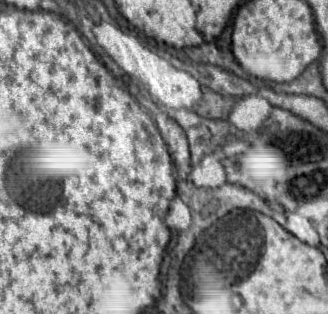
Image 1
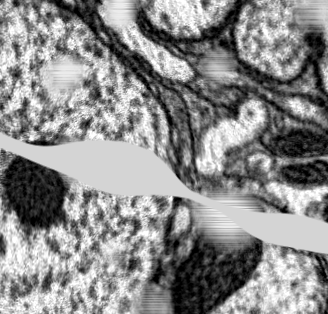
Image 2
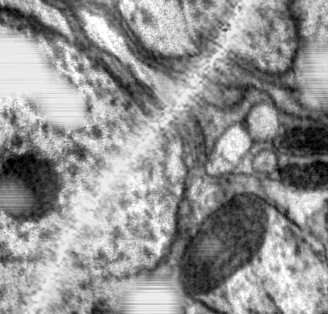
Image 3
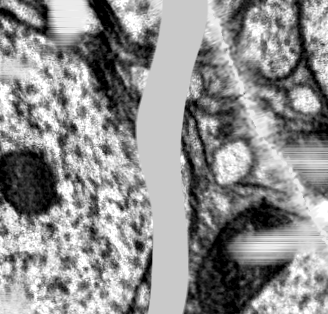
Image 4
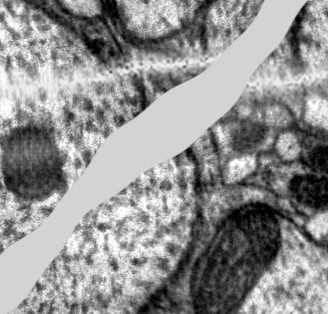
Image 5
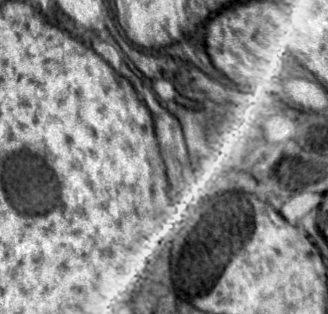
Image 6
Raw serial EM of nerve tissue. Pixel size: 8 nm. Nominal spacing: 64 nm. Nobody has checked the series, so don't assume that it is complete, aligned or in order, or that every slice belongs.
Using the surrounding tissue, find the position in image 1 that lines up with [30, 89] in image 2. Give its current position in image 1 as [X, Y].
[23, 92]

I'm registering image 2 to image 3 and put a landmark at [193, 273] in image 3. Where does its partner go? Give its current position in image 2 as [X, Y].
[183, 300]

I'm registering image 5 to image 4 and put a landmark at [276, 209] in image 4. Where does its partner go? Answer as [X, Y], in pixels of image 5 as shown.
[266, 210]

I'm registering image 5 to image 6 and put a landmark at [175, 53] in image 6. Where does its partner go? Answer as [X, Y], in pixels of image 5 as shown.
[171, 42]

